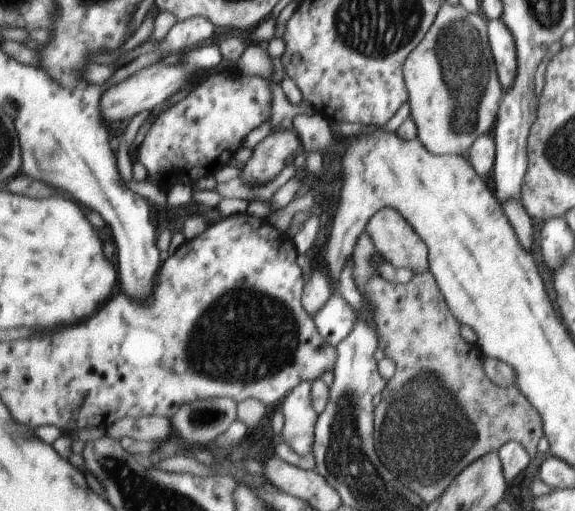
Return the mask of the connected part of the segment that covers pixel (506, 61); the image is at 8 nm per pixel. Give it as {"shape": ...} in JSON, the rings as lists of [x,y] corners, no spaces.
{"shape":[[[490,19],[487,22],[490,50],[496,63],[498,78],[504,86],[504,93],[507,93],[513,87],[519,71],[515,39],[503,20]]]}

